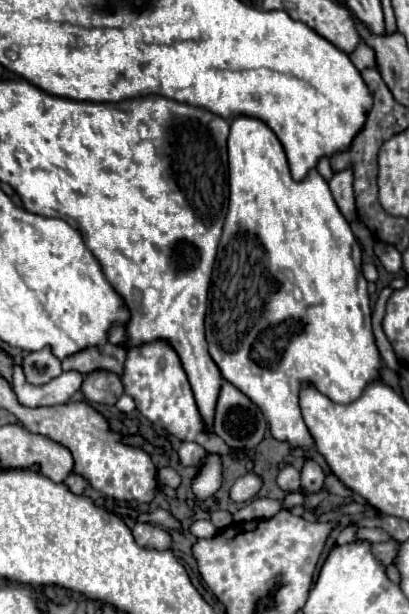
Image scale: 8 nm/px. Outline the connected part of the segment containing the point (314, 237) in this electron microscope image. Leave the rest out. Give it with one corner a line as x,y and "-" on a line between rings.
248,116
230,122
228,162
230,204
206,312
210,356
224,380
232,382
260,406
276,440
312,448
314,440
298,406
300,382
312,382
330,400
350,404
360,398
362,390
380,372
380,352
372,334
368,282
362,276
362,248
338,210
328,182
318,170
310,170
300,182
292,180
284,148
264,122

